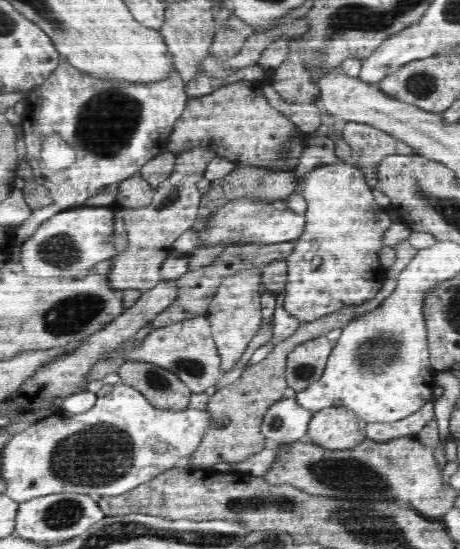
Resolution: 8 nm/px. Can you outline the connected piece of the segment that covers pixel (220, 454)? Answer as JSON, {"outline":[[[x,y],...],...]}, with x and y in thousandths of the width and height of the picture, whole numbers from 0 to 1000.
{"outline":[[[767,556],[737,568],[713,572],[704,579],[696,579],[683,587],[659,588],[635,612],[602,627],[570,659],[535,670],[517,692],[457,719],[450,745],[454,747],[454,754],[463,754],[459,758],[459,770],[454,772],[459,778],[446,783],[430,816],[393,847],[404,854],[457,858],[457,852],[465,845],[478,842],[520,843],[541,829],[576,818],[585,807],[567,789],[567,772],[572,770],[574,756],[596,732],[617,725],[628,714],[628,701],[617,685],[626,645],[648,627],[661,627],[670,619],[678,619],[678,616],[707,612],[715,601],[726,597],[743,599],[748,592],[765,583],[770,565],[778,557],[787,556]]]}

